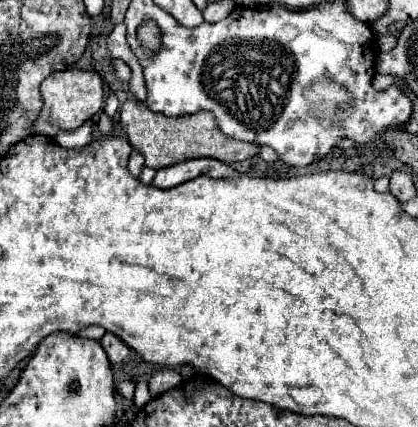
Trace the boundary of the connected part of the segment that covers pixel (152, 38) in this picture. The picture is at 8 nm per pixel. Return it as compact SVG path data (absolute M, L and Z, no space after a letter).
M148 21L148 23L144 23L144 25L140 27L138 37L140 37L140 41L144 43L146 49L152 47L152 51L156 51L156 49L160 47L160 31L158 31L156 23L152 23L152 21Z

